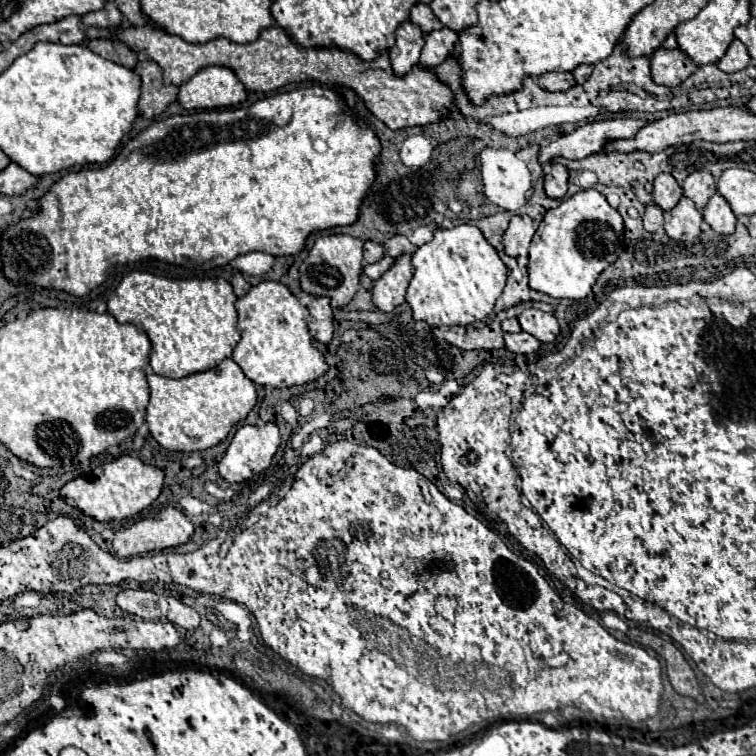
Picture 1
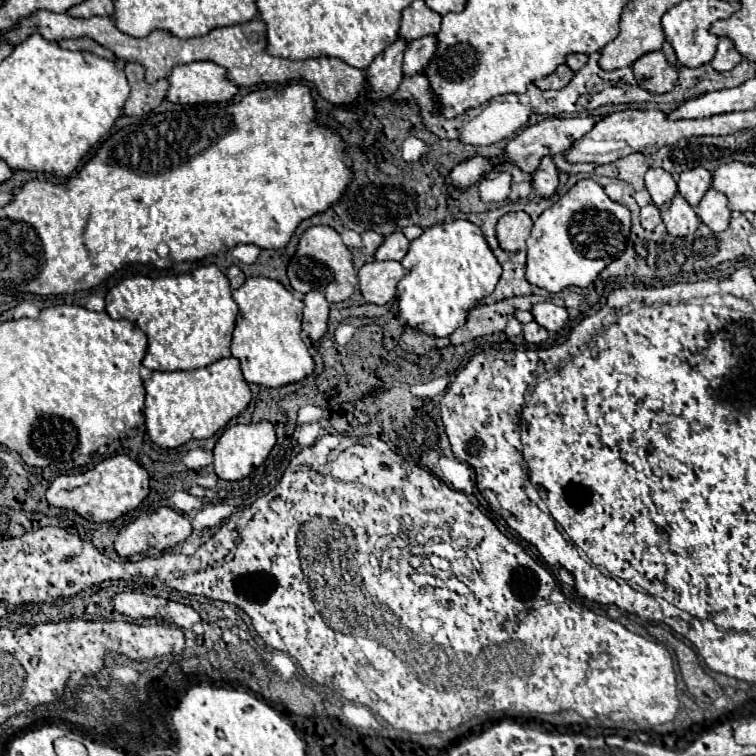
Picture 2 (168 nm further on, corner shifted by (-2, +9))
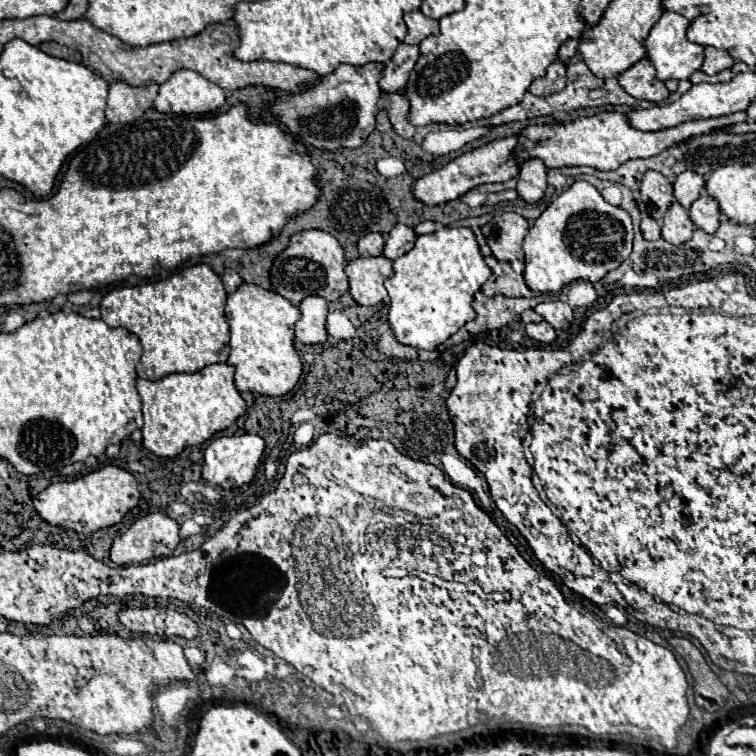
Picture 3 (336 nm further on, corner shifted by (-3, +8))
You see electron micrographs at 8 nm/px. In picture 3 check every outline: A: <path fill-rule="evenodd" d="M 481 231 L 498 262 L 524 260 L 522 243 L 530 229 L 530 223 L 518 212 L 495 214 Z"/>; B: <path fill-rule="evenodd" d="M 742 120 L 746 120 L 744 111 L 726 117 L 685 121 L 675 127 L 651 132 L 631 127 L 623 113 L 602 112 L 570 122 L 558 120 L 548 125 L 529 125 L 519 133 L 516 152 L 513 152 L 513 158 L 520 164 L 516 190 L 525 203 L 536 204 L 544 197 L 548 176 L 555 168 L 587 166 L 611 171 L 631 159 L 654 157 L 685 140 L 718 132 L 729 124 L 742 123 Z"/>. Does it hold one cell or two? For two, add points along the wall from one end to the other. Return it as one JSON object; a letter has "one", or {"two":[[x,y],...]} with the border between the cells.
{"A":"one","B":{"two":[[520,164],[527,158],[535,157],[540,160],[549,172]]}}

